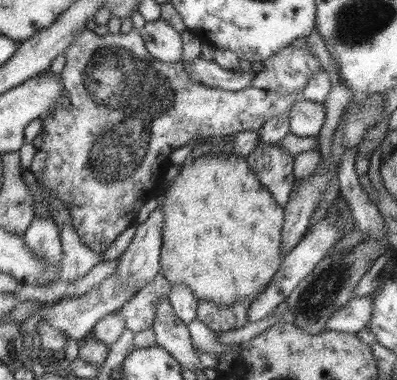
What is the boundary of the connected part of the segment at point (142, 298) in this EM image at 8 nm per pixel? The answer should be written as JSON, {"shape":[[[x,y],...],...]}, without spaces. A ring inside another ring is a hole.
{"shape":[[[157,274],[153,281],[148,282],[141,290],[134,294],[125,304],[117,310],[125,321],[125,329],[132,333],[151,329],[155,318],[155,307],[159,299],[167,299],[170,293],[171,282],[165,276]]]}

